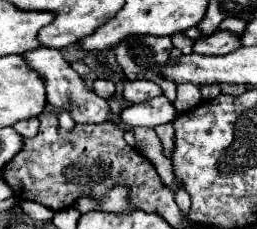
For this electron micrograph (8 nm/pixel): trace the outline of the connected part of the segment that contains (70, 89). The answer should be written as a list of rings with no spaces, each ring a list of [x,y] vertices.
[[[37,48],[33,52],[23,54],[23,58],[27,60],[27,64],[37,70],[47,86],[47,102],[59,110],[65,110],[71,114],[71,118],[77,124],[93,124],[93,122],[105,122],[105,120],[113,120],[113,112],[107,104],[107,100],[99,98],[91,88],[87,88],[85,80],[63,60],[61,52],[55,48]]]

